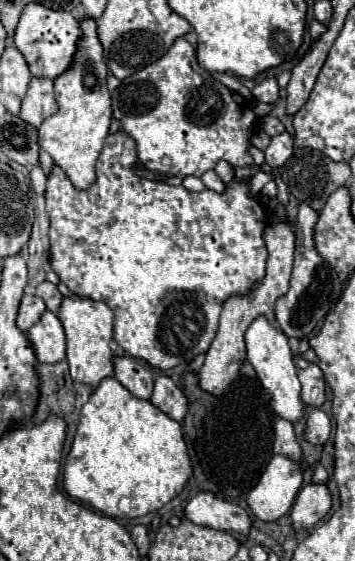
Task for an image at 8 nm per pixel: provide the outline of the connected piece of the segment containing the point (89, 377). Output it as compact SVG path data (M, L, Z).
M65 298L57 316L63 322L67 336L67 362L71 378L95 388L103 378L113 376L113 352L109 348L113 340L113 310L97 300Z

